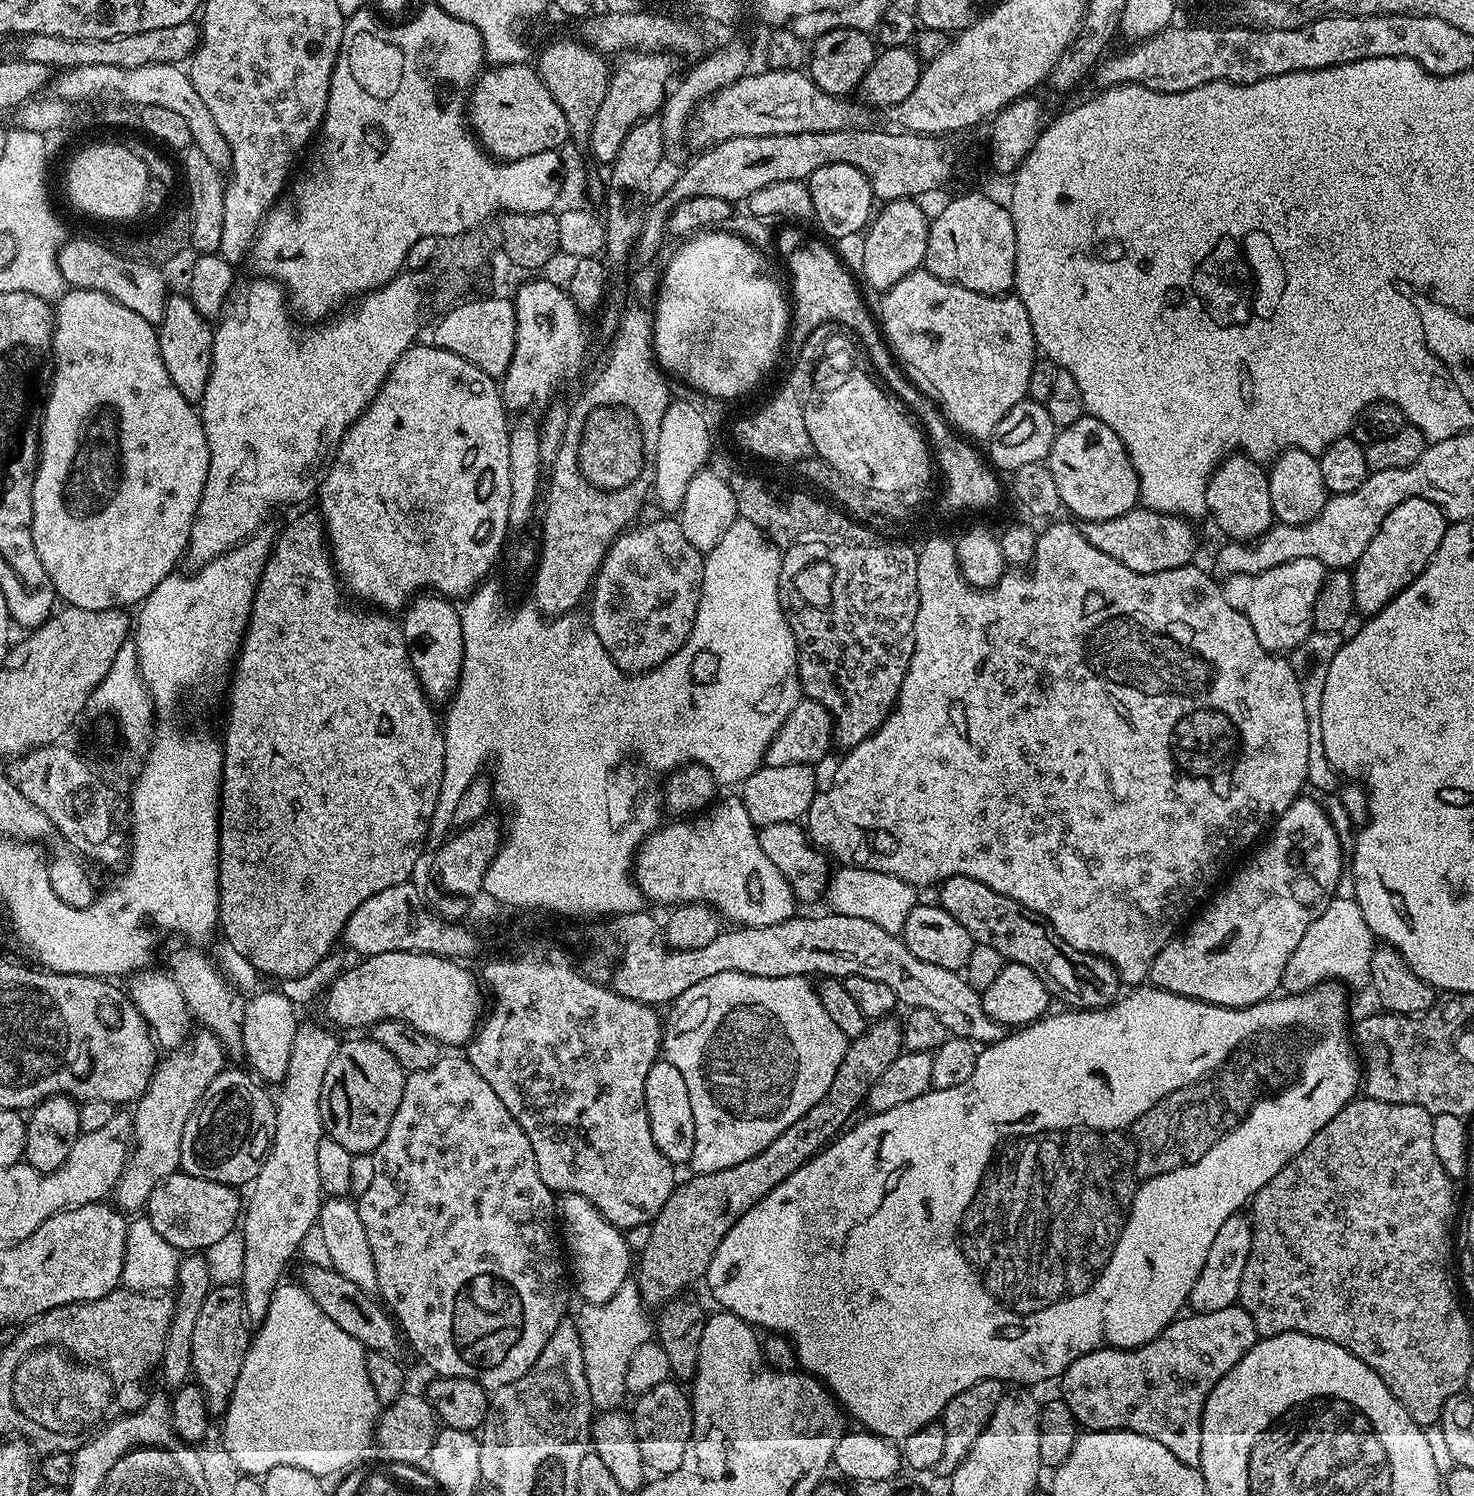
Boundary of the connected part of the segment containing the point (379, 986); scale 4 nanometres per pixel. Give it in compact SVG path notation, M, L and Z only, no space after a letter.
M387 952L361 959L359 963L356 972L341 971L326 988L328 997L324 1000L324 1012L334 1023L352 1028L356 1020L365 1026L371 1026L377 1020L404 1020L410 1026L422 1030L422 1034L430 1034L430 1038L434 1038L441 1046L464 1046L475 1036L482 1019L482 988L478 980L476 985L470 969L456 964L460 962L447 956L436 956L432 952Z

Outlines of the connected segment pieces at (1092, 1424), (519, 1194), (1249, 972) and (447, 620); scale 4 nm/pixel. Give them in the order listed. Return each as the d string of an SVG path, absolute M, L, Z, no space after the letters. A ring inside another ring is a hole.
M1233 1306L1222 1310L1184 1314L1168 1324L1153 1340L1137 1348L1099 1348L1093 1352L1082 1354L1074 1362L1070 1362L1070 1366L1065 1370L1064 1375L1059 1377L1059 1395L1066 1402L1066 1406L1070 1406L1077 1425L1081 1429L1089 1432L1133 1432L1134 1434L1142 1434L1146 1438L1154 1438L1154 1442L1162 1442L1162 1446L1166 1446L1166 1450L1170 1450L1170 1454L1174 1454L1174 1458L1178 1458L1178 1462L1182 1462L1191 1468L1199 1468L1200 1459L1202 1458L1202 1414L1206 1406L1206 1398L1210 1398L1214 1386L1218 1386L1220 1379L1230 1370L1234 1370L1234 1366L1238 1366L1238 1362L1256 1345L1257 1339L1254 1318L1250 1318L1250 1314L1246 1314L1246 1310L1242 1307Z
M441 1055L440 1059L434 1062L434 1066L405 1075L402 1102L398 1102L398 1110L394 1110L394 1119L390 1122L390 1130L386 1130L386 1138L382 1138L382 1142L376 1147L374 1178L371 1179L370 1186L366 1186L366 1190L359 1193L356 1209L362 1218L366 1239L370 1241L370 1251L374 1253L374 1270L378 1270L380 1287L379 1299L394 1317L406 1344L433 1368L436 1376L470 1378L478 1381L483 1388L495 1390L522 1378L522 1374L526 1374L526 1370L534 1366L538 1354L542 1354L546 1342L550 1342L554 1330L566 1316L566 1260L558 1239L556 1196L538 1174L534 1150L526 1134L520 1129L518 1122L514 1122L510 1110L502 1106L498 1094L490 1090L482 1074L478 1074L478 1070L474 1070L474 1066L463 1055Z
M1308 794L1301 795L1282 815L1276 817L1274 823L1271 825L1270 831L1267 833L1266 839L1251 853L1251 856L1253 855L1252 861L1250 861L1245 868L1238 869L1236 873L1233 871L1231 875L1227 877L1227 880L1229 879L1228 885L1226 885L1226 880L1223 887L1207 901L1206 907L1199 913L1201 916L1198 917L1196 921L1193 919L1191 923L1183 929L1183 932L1185 931L1184 936L1183 932L1182 934L1177 934L1172 937L1170 943L1162 946L1158 958L1154 958L1154 962L1148 971L1148 980L1150 981L1151 987L1161 988L1162 990L1173 992L1179 996L1194 998L1207 1004L1217 1004L1218 1006L1226 1006L1227 1008L1245 1008L1246 1006L1254 1006L1258 1002L1269 999L1269 997L1281 987L1282 974L1286 970L1286 962L1290 962L1290 954L1294 954L1294 950L1298 950L1298 942L1302 942L1302 934L1306 934L1310 922L1314 922L1314 918L1318 918L1318 914L1322 914L1322 910L1326 910L1328 903L1334 899L1340 873L1346 864L1345 853L1344 856L1342 853L1344 852L1339 842L1339 836L1331 824L1326 809L1323 808L1320 802L1316 800L1312 801L1311 798L1308 797Z
M420 594L403 609L404 641L408 644L408 662L420 683L420 689L429 701L451 701L456 685L460 683L464 661L462 622L455 604L449 597L439 594Z

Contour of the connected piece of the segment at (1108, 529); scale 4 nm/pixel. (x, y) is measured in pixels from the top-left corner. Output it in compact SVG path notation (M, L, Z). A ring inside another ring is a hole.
M1137 506L1118 518L1083 521L1082 531L1086 542L1090 542L1096 550L1102 550L1102 554L1110 554L1114 562L1122 562L1122 566L1138 574L1158 574L1162 570L1189 567L1195 561L1192 559L1196 556L1196 532L1192 524L1191 519L1175 512L1155 512L1153 508Z

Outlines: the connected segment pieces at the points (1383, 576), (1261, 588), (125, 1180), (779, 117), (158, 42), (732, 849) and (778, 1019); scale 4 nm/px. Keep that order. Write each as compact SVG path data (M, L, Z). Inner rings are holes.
M1410 498L1402 502L1402 506L1394 506L1394 510L1386 514L1386 522L1378 526L1378 534L1374 534L1370 546L1362 550L1362 558L1358 558L1351 569L1355 611L1363 614L1381 612L1398 593L1406 590L1406 586L1422 574L1449 526L1444 511L1434 502L1426 502L1426 498Z
M1294 558L1294 562L1274 566L1257 576L1229 576L1222 587L1226 602L1230 602L1234 610L1244 613L1250 626L1254 626L1258 642L1262 642L1268 652L1288 654L1288 651L1300 648L1313 631L1312 611L1325 575L1324 564L1318 562L1318 558Z
M193 1031L179 1048L171 1049L165 1055L168 1057L159 1061L147 1090L135 1101L136 1112L131 1113L134 1147L114 1189L115 1207L125 1213L131 1214L139 1208L141 1211L147 1205L154 1186L179 1169L182 1130L186 1130L190 1114L200 1105L206 1086L219 1072L225 1071L224 1045L213 1032L199 1031Z
M780 68L745 74L733 84L713 92L695 109L695 119L712 128L704 136L704 144L711 146L735 136L773 136L774 134L806 134L833 132L859 125L860 112L843 108L841 101L822 91L812 77L803 71L783 72Z
M195 21L164 26L138 34L116 36L114 39L66 39L56 35L27 35L20 52L21 59L40 62L56 70L90 65L106 65L132 69L150 63L185 63L199 47L199 25ZM196 24L196 25L195 25Z
M739 795L732 796L729 800L723 798L717 799L712 807L705 808L703 812L691 818L676 818L671 821L673 824L668 824L657 827L655 830L648 833L644 837L644 841L640 843L640 847L636 849L634 857L634 879L636 887L639 888L641 896L645 901L656 904L668 904L667 906L681 906L683 904L707 904L709 908L715 910L725 921L731 922L733 925L742 928L757 928L758 926L774 926L783 920L790 920L797 915L798 897L788 884L788 880L780 873L778 866L774 866L774 862L770 862L770 858L766 858L766 854L762 854L762 846L760 845L760 838L758 829L752 823L750 814L746 814L746 806L743 799Z
M727 972L726 974L714 974L714 978L706 978L706 982L698 982L698 986L690 986L667 1009L666 1023L662 1028L662 1052L674 1066L678 1066L678 1074L686 1081L686 1090L690 1090L690 1110L694 1113L694 1126L696 1127L696 1147L699 1149L698 1160L704 1163L708 1170L717 1168L732 1168L738 1162L746 1162L752 1156L758 1156L778 1134L782 1134L802 1114L809 1112L822 1097L826 1090L830 1090L830 1082L834 1082L834 1074L838 1074L838 1066L844 1057L846 1041L842 1030L826 1014L826 1010L820 1005L820 997L817 989L808 985L809 981L801 976L779 976L778 978L758 978L750 974L738 974Z

